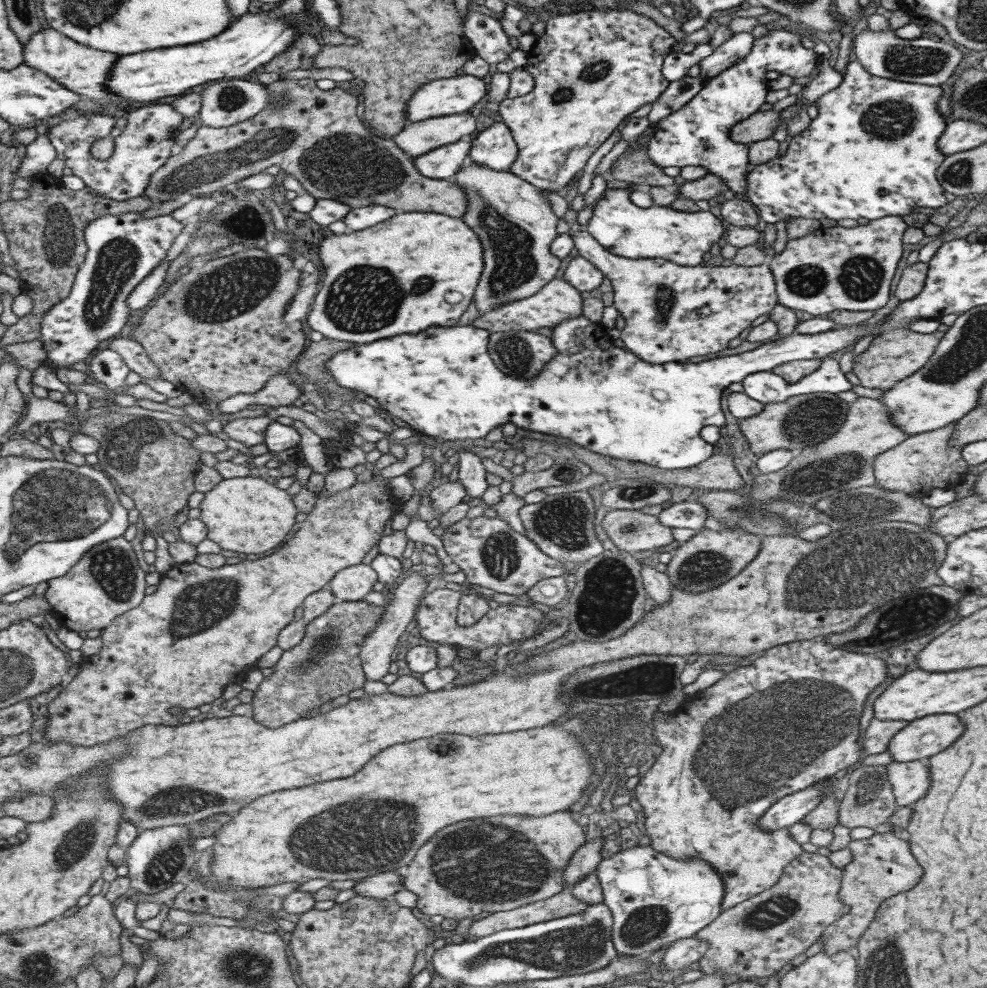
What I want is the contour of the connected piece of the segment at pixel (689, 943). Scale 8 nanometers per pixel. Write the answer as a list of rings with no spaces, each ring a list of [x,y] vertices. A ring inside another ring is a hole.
[[[688,937],[676,940],[664,949],[662,963],[668,970],[682,969],[689,967],[693,962],[698,962],[706,954],[710,944],[706,940],[700,940],[698,937]]]

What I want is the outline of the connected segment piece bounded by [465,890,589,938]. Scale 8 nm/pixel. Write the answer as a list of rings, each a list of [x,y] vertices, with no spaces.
[[[565,890],[550,898],[524,905],[509,911],[497,910],[487,917],[472,922],[465,930],[471,938],[490,936],[502,929],[524,928],[526,925],[542,921],[556,920],[564,916],[574,916],[584,912],[589,904],[574,897]]]

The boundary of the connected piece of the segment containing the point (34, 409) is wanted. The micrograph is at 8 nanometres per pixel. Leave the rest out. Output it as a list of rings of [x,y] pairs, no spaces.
[[[20,368],[20,374],[18,374],[18,378],[16,378],[16,385],[20,388],[20,391],[25,394],[28,401],[26,401],[26,418],[23,422],[19,423],[20,433],[29,430],[31,425],[38,424],[38,422],[63,423],[66,421],[69,416],[69,409],[63,402],[54,402],[54,400],[34,396],[31,383],[32,372],[26,372],[26,374],[30,374],[30,376],[28,376],[28,382],[24,380],[22,386],[20,386],[18,380],[20,380],[22,374],[24,374],[24,372],[22,372],[22,368]]]

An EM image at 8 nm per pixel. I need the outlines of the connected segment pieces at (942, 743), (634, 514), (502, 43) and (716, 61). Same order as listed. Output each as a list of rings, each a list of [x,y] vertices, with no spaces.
[[[955,714],[923,716],[896,732],[888,753],[896,762],[927,760],[946,750],[964,732],[964,721]]]
[[[610,510],[601,525],[614,545],[626,552],[654,550],[674,542],[673,528],[640,510]]]
[[[470,11],[464,26],[464,36],[475,48],[477,55],[488,64],[499,64],[508,60],[515,49],[510,45],[509,36],[502,28],[501,21],[480,11]]]
[[[750,32],[733,33],[726,42],[714,48],[710,56],[706,56],[702,62],[699,62],[699,77],[706,80],[724,72],[734,62],[738,62],[750,54],[753,42],[754,38]]]

